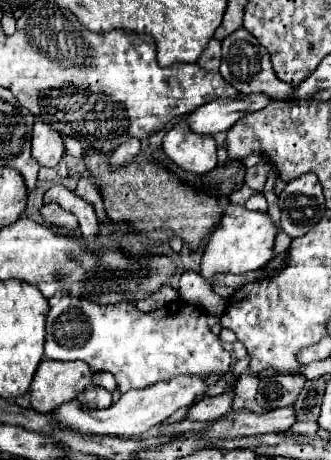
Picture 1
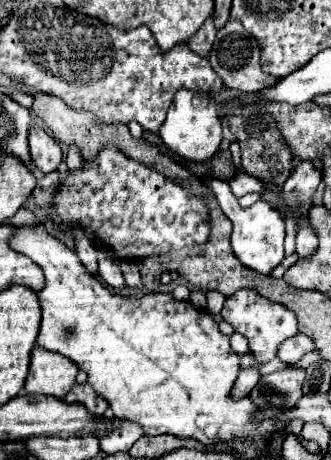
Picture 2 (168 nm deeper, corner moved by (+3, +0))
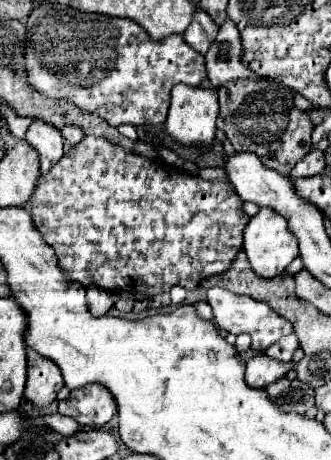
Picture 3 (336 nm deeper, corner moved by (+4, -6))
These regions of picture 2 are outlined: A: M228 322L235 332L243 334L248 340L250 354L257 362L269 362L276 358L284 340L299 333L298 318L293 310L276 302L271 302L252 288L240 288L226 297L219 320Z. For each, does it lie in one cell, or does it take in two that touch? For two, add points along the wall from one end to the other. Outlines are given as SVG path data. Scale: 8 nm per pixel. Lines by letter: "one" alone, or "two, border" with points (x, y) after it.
A: one

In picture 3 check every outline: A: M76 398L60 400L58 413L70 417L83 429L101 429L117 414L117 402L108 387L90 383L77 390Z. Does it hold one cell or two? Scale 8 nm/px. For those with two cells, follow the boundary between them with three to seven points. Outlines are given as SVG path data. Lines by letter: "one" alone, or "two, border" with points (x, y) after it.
A: one

